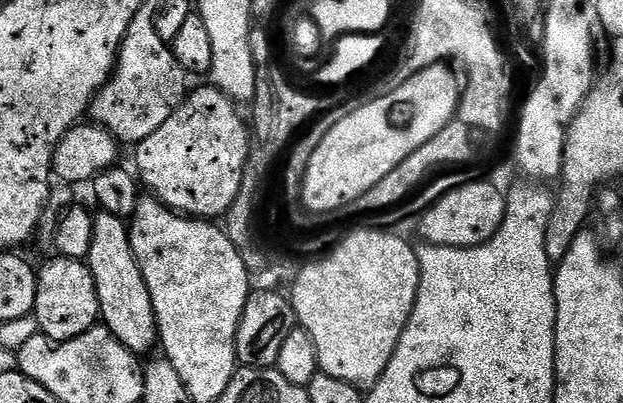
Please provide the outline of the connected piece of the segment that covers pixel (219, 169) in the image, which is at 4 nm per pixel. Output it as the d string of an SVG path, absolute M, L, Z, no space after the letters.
M212 86L201 88L198 92L190 91L182 100L180 106L147 138L142 144L136 145L137 168L136 175L140 183L145 184L150 193L161 203L166 204L175 212L194 218L218 218L224 217L229 208L237 201L237 195L241 189L241 183L245 180L245 174L249 164L249 140L251 132L241 121L241 116L236 112L234 103L228 96L217 91Z

